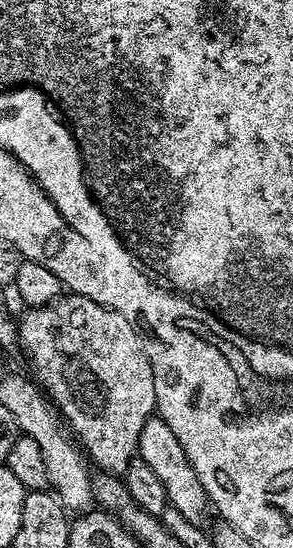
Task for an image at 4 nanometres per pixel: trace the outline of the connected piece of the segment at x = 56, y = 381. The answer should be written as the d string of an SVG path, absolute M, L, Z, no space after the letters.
M72 292L56 298L51 304L34 306L26 309L24 312L26 314L23 315L22 318L20 315L19 321L17 322L17 337L19 339L20 349L25 349L26 352L29 353L30 360L33 361L34 372L32 371L32 373L35 375L36 381L47 391L52 405L59 411L60 417L67 423L68 429L76 436L76 439L80 442L80 445L84 448L88 457L92 459L94 463L97 461L98 464L101 465L98 467L100 467L104 473L116 474L118 476L124 475L127 464L137 454L139 432L143 430L143 424L147 422L157 408L153 364L150 355L145 355L145 346L141 343L141 341L143 341L142 335L139 333L137 327L132 326L119 312L108 310L103 304L95 304L95 300L91 300L87 296L79 296Z

